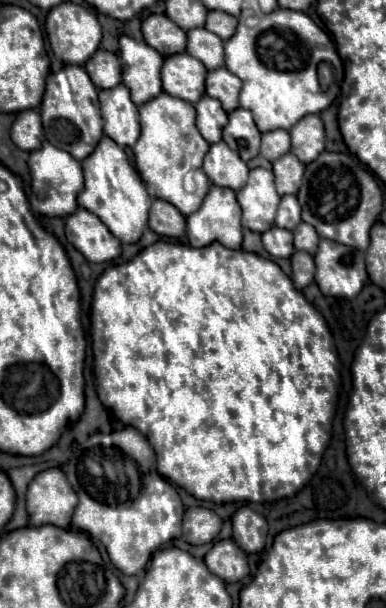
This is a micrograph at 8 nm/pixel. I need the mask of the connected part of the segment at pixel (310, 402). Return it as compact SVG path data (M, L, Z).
M158 240L152 246L144 248L140 254L136 254L130 262L110 266L98 278L94 288L94 302L91 305L90 332L96 392L100 402L104 406L110 406L120 422L132 424L140 428L142 434L146 434L150 444L156 448L158 472L166 480L182 486L194 498L222 504L222 502L238 502L238 500L272 502L284 494L286 496L294 494L296 490L302 488L302 484L306 484L306 480L314 476L314 468L318 468L318 460L322 460L322 452L330 440L334 394L338 380L338 370L336 370L338 356L326 320L322 320L322 314L304 298L300 290L294 288L290 276L284 274L276 262L262 258L254 252L230 250L220 242L214 242L204 248L194 248L182 242Z

